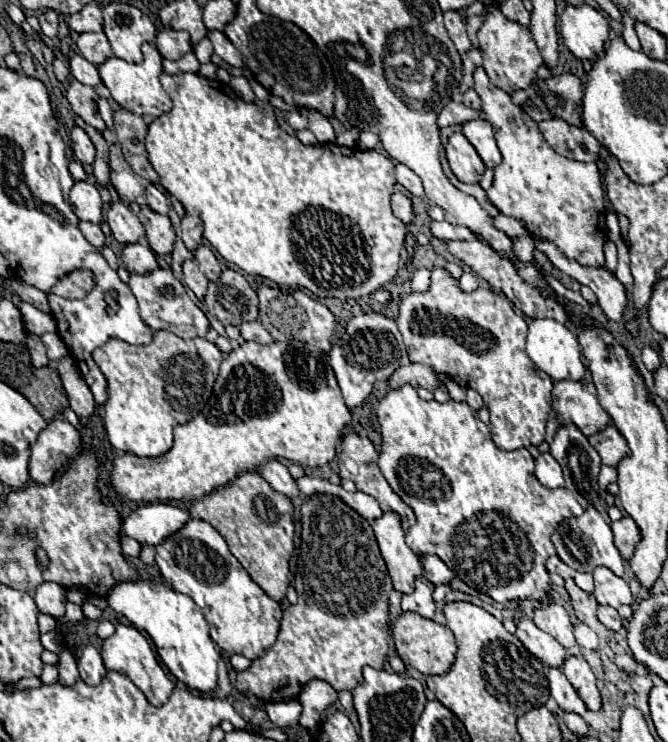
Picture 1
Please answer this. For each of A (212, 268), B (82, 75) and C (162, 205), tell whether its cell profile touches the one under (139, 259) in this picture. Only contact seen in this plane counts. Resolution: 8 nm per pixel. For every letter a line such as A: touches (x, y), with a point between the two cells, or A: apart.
A: apart
B: apart
C: apart

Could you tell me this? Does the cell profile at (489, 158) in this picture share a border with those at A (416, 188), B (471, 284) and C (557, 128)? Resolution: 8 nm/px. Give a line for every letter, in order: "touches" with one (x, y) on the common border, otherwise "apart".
A: apart
B: apart
C: apart

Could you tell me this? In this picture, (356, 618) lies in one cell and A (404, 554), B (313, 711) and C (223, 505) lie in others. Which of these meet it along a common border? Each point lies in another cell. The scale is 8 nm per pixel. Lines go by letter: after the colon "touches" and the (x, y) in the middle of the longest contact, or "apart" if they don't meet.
A: touches (381, 554)
B: touches (321, 679)
C: touches (295, 550)

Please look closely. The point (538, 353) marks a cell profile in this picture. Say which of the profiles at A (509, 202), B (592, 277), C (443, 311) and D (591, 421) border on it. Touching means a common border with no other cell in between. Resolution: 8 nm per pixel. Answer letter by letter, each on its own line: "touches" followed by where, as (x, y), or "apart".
A: apart
B: apart
C: touches (531, 359)
D: touches (568, 379)

